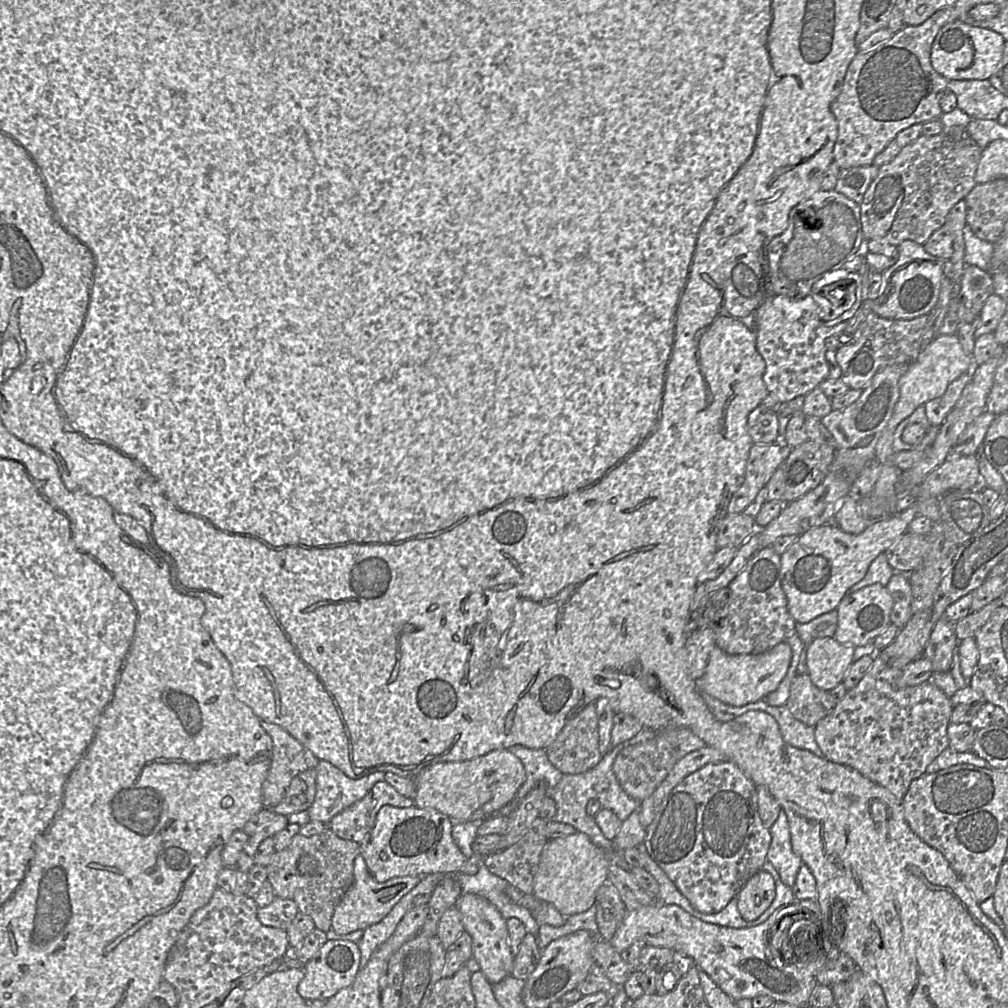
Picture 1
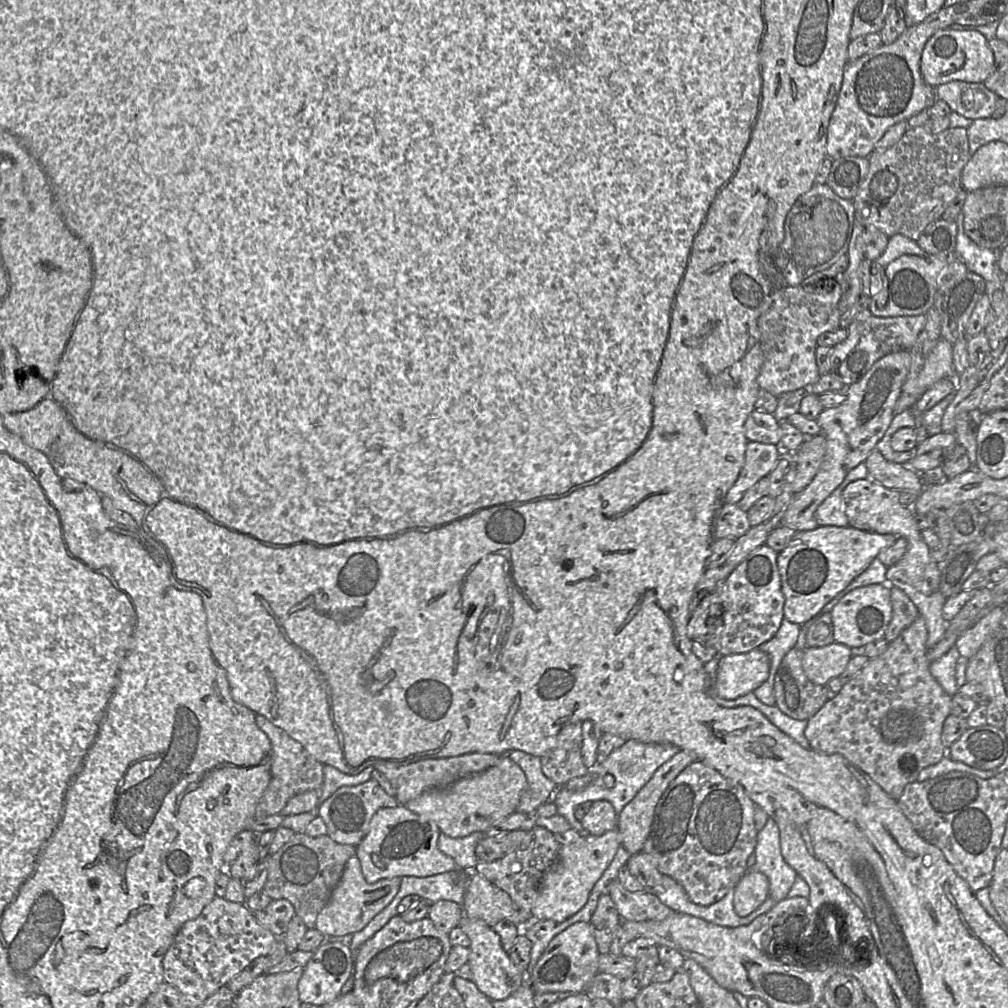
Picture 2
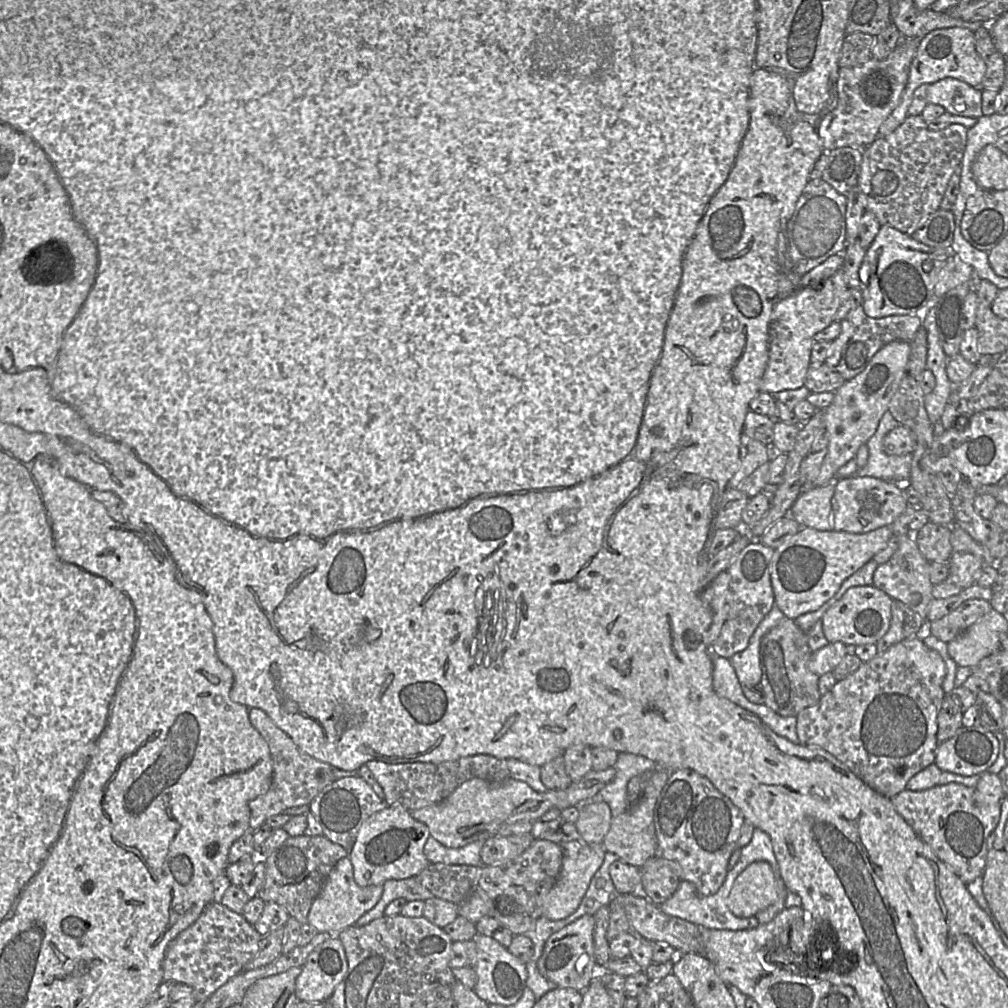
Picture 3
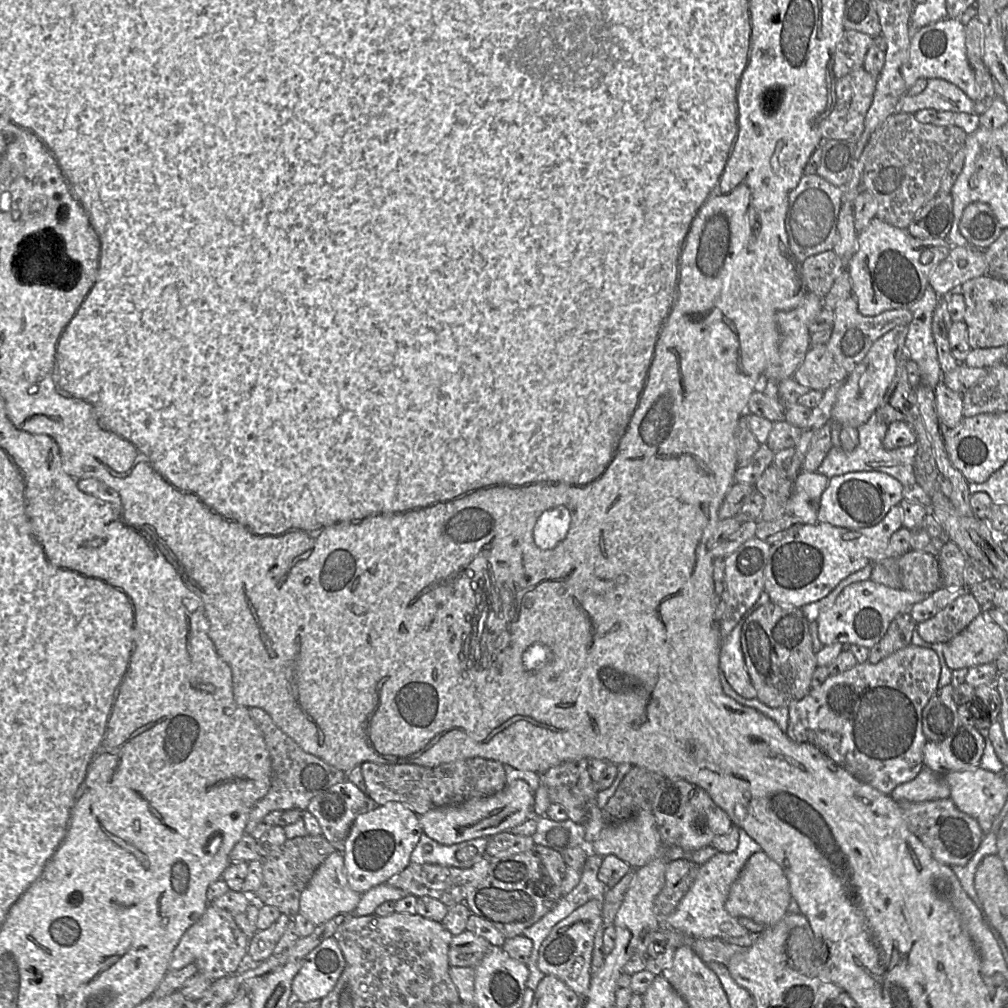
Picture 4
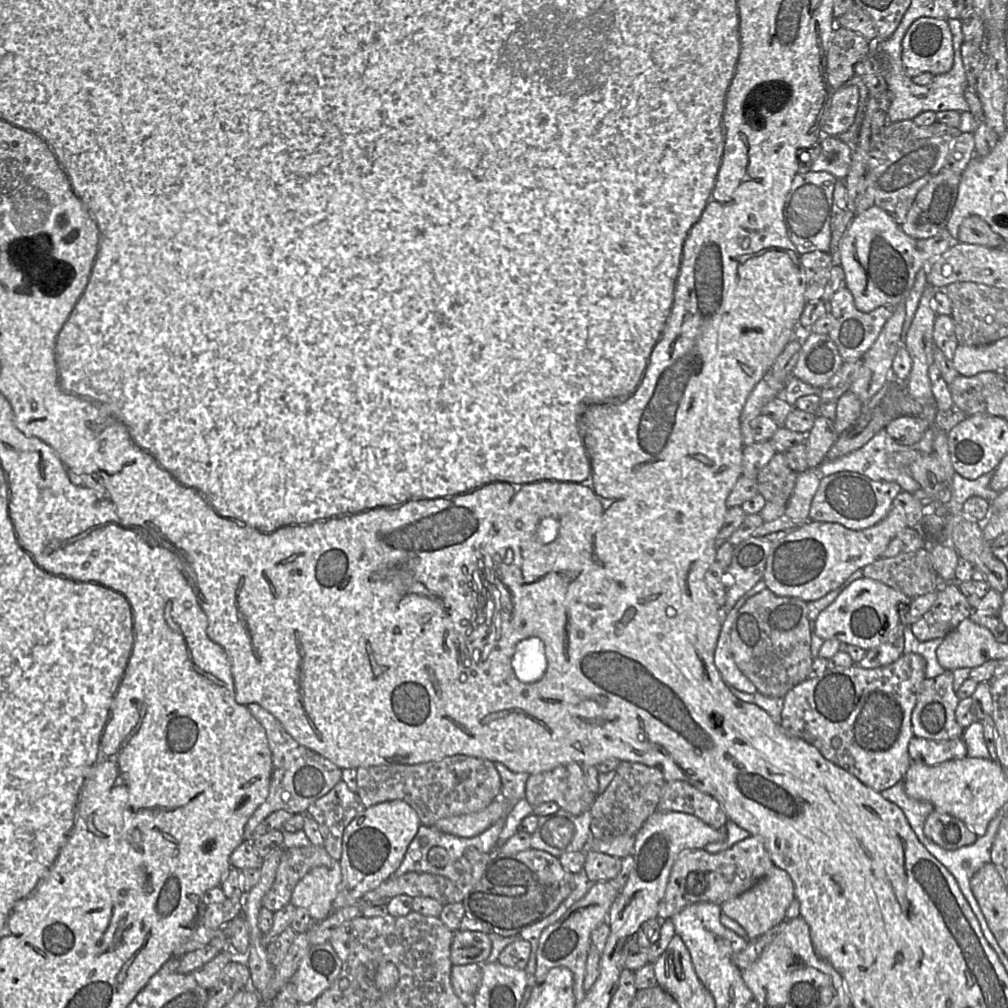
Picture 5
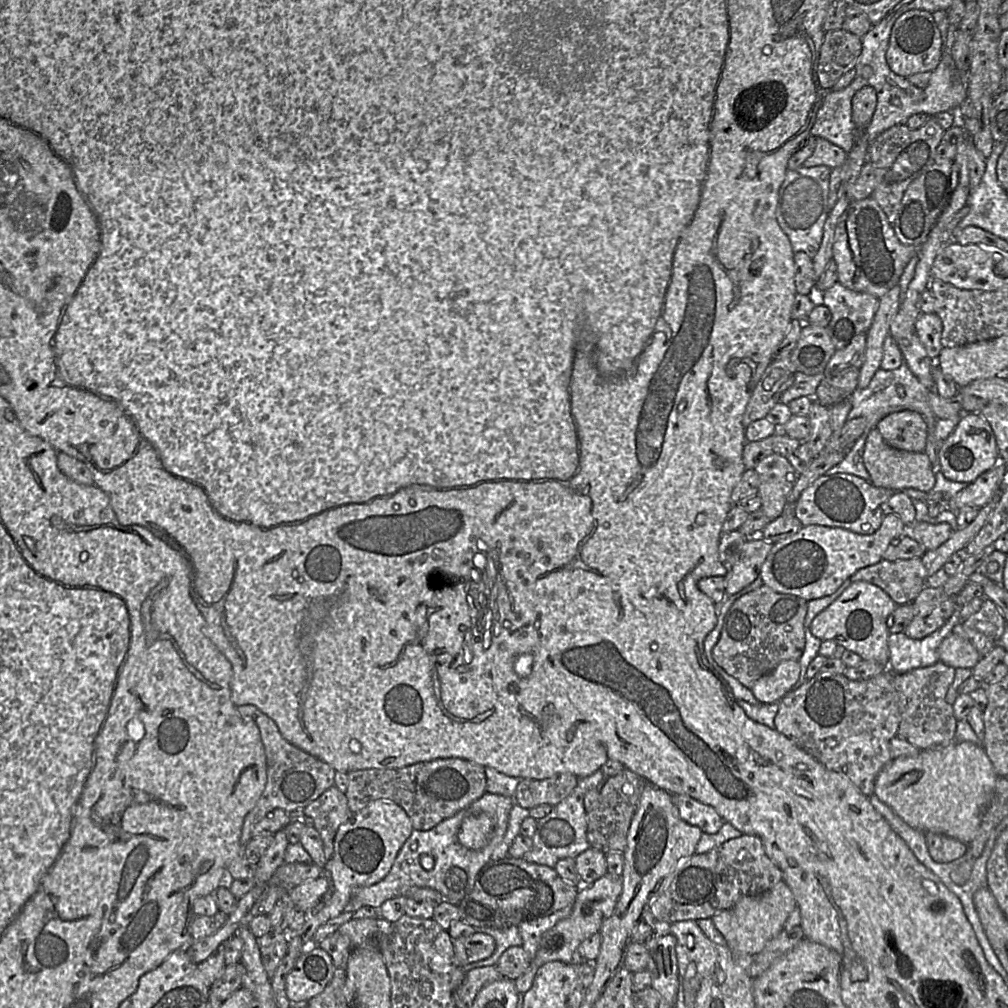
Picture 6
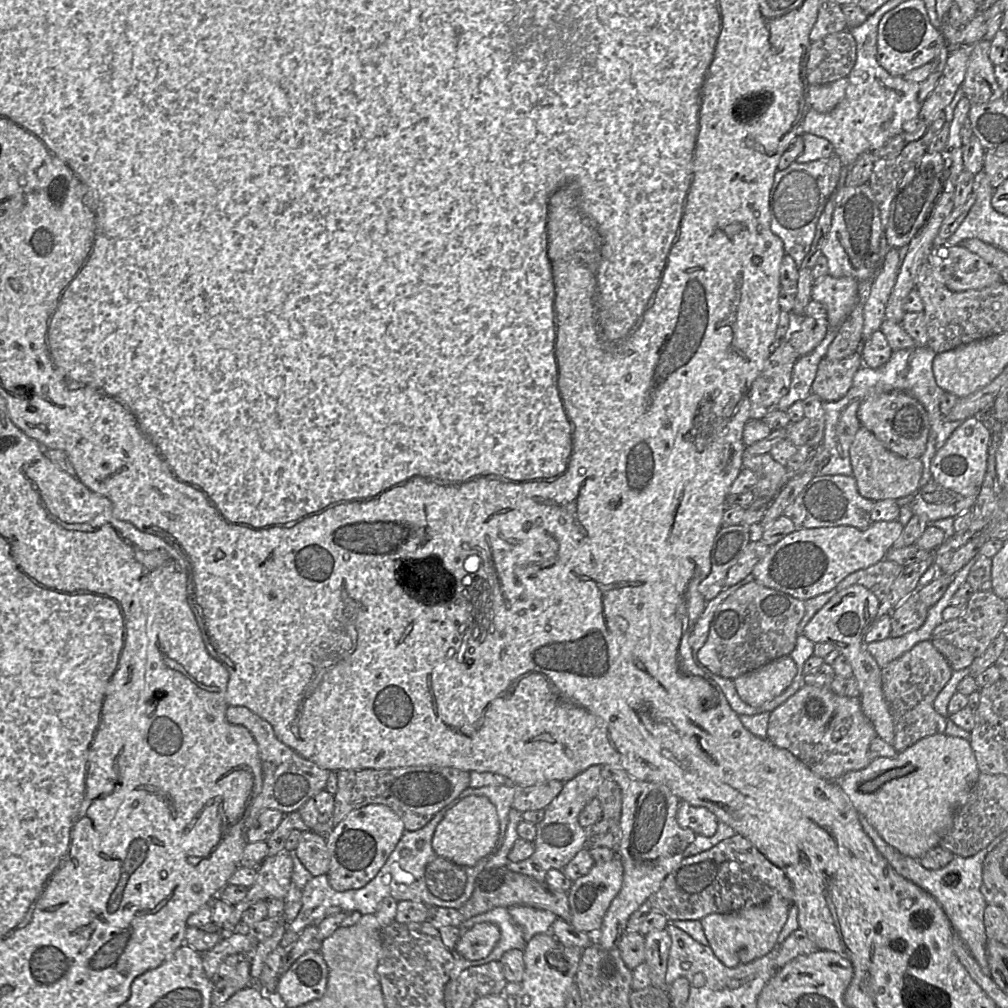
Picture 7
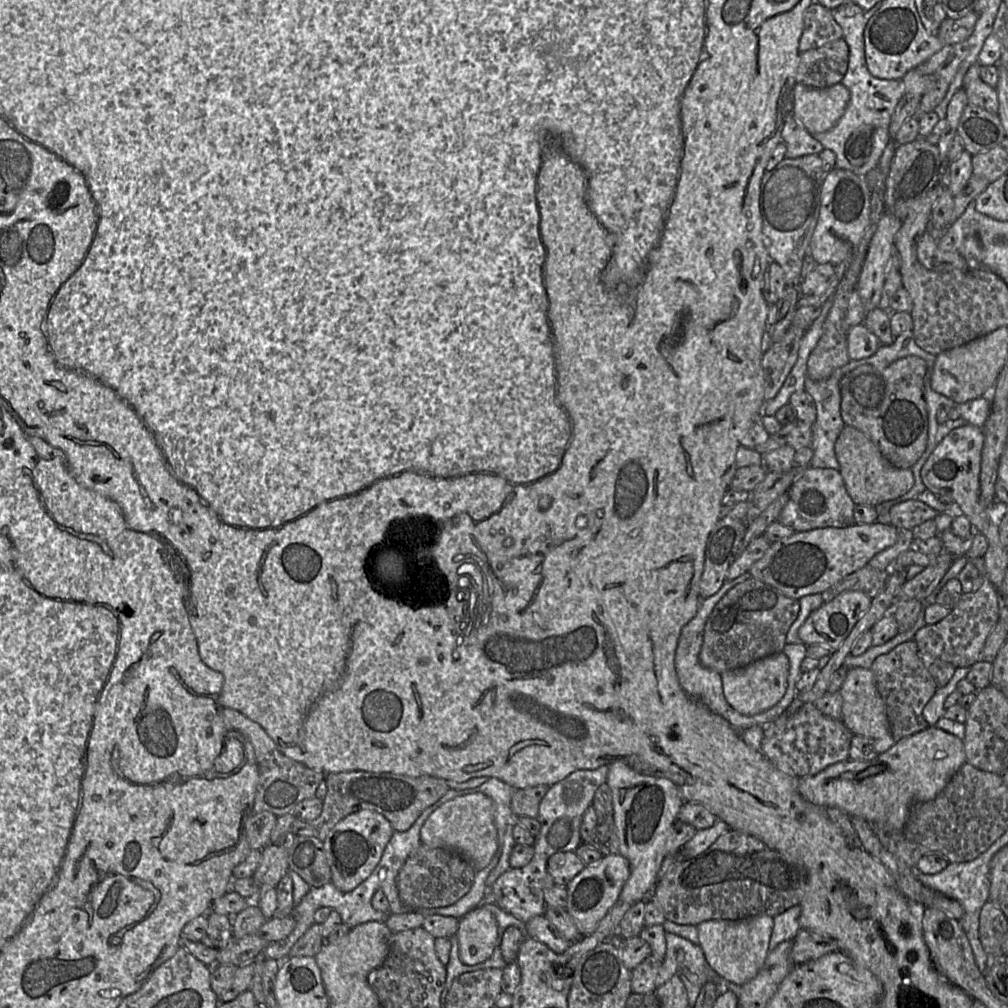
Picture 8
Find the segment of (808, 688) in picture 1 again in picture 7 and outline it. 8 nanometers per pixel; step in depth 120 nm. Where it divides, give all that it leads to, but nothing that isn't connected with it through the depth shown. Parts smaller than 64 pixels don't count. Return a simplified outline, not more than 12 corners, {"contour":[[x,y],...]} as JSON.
{"contour":[[753,580],[696,658],[734,680],[789,655],[804,600]]}

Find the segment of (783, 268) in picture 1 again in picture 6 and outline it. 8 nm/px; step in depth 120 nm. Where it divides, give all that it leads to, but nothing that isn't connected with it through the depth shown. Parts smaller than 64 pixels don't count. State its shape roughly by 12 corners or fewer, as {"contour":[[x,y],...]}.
{"contour":[[831,168],[788,169],[776,220],[794,252],[817,253]]}

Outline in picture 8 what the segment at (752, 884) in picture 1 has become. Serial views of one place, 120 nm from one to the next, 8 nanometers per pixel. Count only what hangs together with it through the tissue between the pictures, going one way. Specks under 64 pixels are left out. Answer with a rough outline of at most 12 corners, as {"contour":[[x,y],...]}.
{"contour":[[774,918],[697,925],[711,968],[741,985],[770,951]]}

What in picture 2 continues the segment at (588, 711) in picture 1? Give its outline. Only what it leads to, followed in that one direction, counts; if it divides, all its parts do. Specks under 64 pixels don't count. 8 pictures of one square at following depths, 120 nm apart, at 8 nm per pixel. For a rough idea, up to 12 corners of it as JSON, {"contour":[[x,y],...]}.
{"contour":[[582,722],[565,725],[541,758],[558,787],[586,775]]}

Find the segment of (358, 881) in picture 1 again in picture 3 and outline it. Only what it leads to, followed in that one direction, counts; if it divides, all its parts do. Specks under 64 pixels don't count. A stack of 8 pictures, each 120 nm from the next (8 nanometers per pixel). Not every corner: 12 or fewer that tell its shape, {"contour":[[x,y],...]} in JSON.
{"contour":[[348,856],[330,872],[308,923],[338,935],[355,925],[383,893],[359,886]]}

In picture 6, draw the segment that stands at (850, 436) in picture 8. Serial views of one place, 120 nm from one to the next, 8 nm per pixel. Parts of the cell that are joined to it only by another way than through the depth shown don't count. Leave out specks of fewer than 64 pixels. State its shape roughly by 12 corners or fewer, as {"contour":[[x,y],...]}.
{"contour":[[871,429],[863,462],[876,487],[928,493],[936,470],[924,451],[887,444]]}

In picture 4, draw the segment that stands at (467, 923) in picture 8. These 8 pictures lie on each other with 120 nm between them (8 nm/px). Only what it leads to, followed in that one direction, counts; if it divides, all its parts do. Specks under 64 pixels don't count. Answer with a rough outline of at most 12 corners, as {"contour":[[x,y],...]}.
{"contour":[[465,930],[452,937],[454,967],[476,967],[490,947]]}

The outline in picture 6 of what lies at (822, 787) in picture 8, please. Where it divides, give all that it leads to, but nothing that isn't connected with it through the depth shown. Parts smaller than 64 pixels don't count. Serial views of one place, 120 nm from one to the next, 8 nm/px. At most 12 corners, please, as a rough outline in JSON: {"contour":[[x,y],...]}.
{"contour":[[982,745],[894,758],[874,795],[969,844],[998,778]]}

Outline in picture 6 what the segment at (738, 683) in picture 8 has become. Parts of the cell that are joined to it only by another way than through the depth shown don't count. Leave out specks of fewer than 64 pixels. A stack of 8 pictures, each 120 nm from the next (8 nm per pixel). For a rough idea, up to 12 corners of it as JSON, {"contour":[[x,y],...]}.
{"contour":[[798,660],[780,662],[750,690],[759,703],[779,702],[800,677]]}

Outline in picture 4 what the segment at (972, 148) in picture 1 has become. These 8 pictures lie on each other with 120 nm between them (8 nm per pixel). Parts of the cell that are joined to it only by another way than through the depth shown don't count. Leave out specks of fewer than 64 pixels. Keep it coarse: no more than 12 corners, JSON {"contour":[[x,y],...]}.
{"contour":[[896,112],[876,130],[862,189],[907,229],[967,134]]}

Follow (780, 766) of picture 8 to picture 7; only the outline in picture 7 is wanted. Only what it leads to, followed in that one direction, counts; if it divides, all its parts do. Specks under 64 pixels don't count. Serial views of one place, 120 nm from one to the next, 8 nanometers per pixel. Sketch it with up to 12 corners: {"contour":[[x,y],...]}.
{"contour":[[803,685],[767,735],[825,780],[866,768],[859,697]]}

